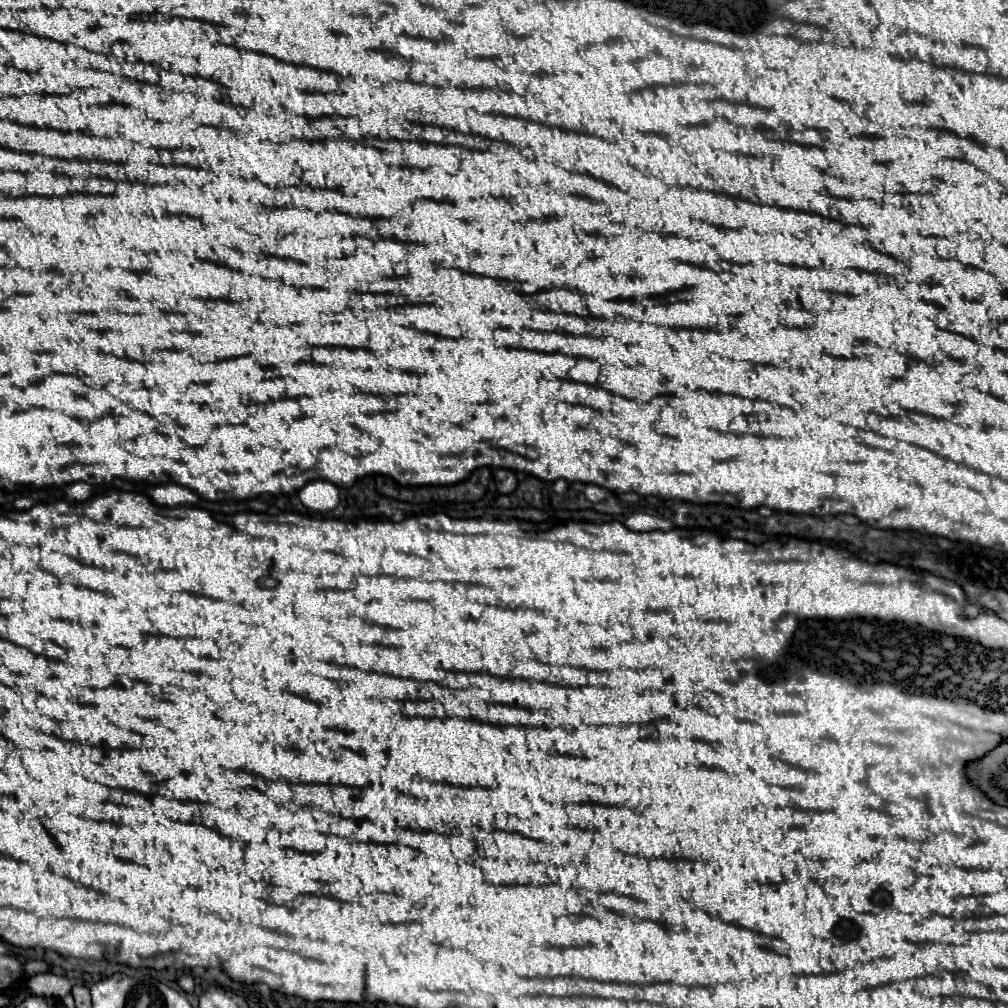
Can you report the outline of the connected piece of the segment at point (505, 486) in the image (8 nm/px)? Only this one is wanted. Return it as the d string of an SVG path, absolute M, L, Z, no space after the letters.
M499 468L499 470L495 470L493 476L495 476L495 482L497 482L497 490L501 494L509 494L509 492L513 492L513 488L517 488L517 480L515 480L513 470Z

